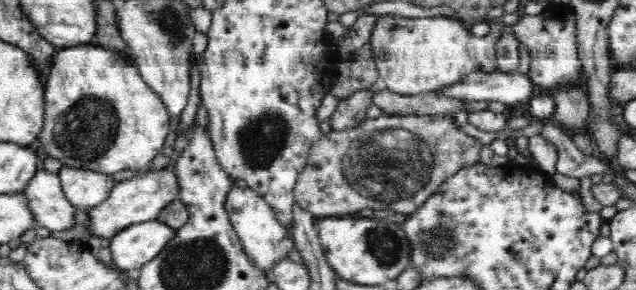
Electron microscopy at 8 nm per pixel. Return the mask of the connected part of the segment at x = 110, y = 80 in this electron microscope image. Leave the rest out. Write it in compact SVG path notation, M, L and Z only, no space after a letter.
M76 44L72 47L59 49L56 51L53 65L50 69L49 77L47 78L47 83L44 87L44 94L46 94L46 116L43 127L41 128L42 132L40 132L40 138L37 140L40 141L44 152L46 152L48 156L56 158L56 160L60 160L64 167L95 171L104 175L113 175L116 172L123 170L136 171L150 164L158 154L161 154L161 150L164 149L164 143L169 135L168 133L170 130L172 116L170 116L164 101L160 98L160 95L157 95L156 92L146 84L146 81L144 81L140 74L140 71L126 54L115 53L101 47L100 45L94 44Z

